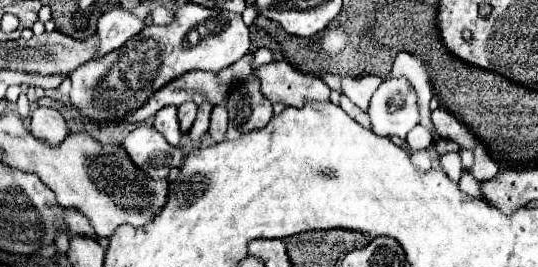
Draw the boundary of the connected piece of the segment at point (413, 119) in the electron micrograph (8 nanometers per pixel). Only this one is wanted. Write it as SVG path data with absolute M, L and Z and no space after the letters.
M385 79L373 93L367 115L377 135L405 139L419 123L415 89L407 79Z

